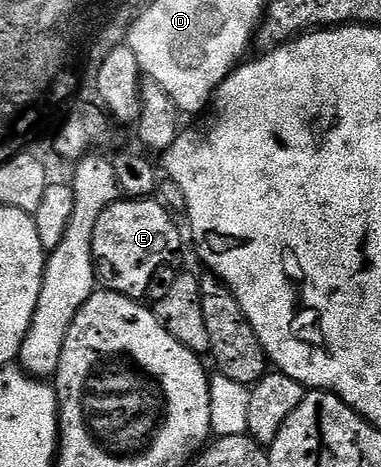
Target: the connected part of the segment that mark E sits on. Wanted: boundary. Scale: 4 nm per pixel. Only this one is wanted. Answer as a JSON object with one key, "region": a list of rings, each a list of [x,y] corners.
{"region":[[[115,202],[98,218],[96,223],[96,235],[92,237],[92,257],[96,259],[96,275],[98,277],[99,283],[103,285],[107,291],[110,292],[120,292],[123,296],[128,296],[132,300],[143,301],[145,299],[144,295],[152,288],[152,279],[156,276],[156,271],[159,268],[164,268],[172,259],[176,256],[176,224],[172,220],[168,220],[168,216],[164,212],[160,212],[160,208],[153,202]]]}

